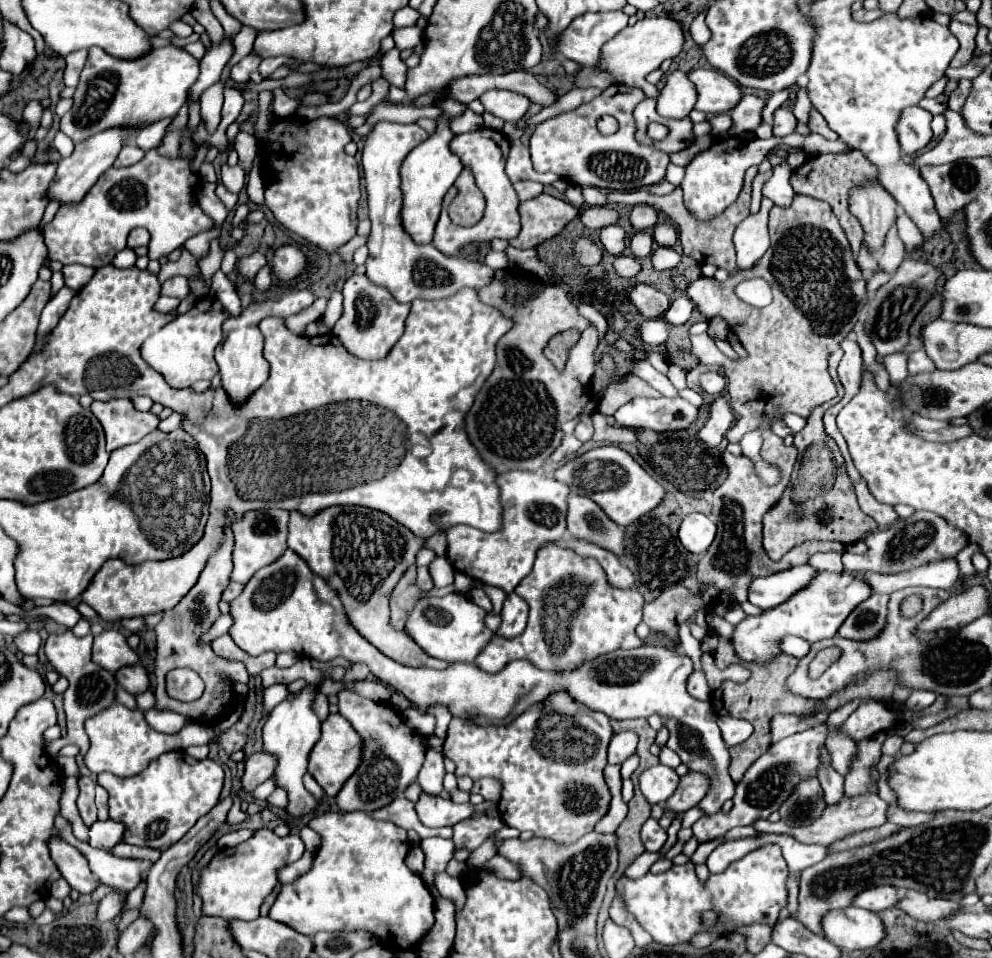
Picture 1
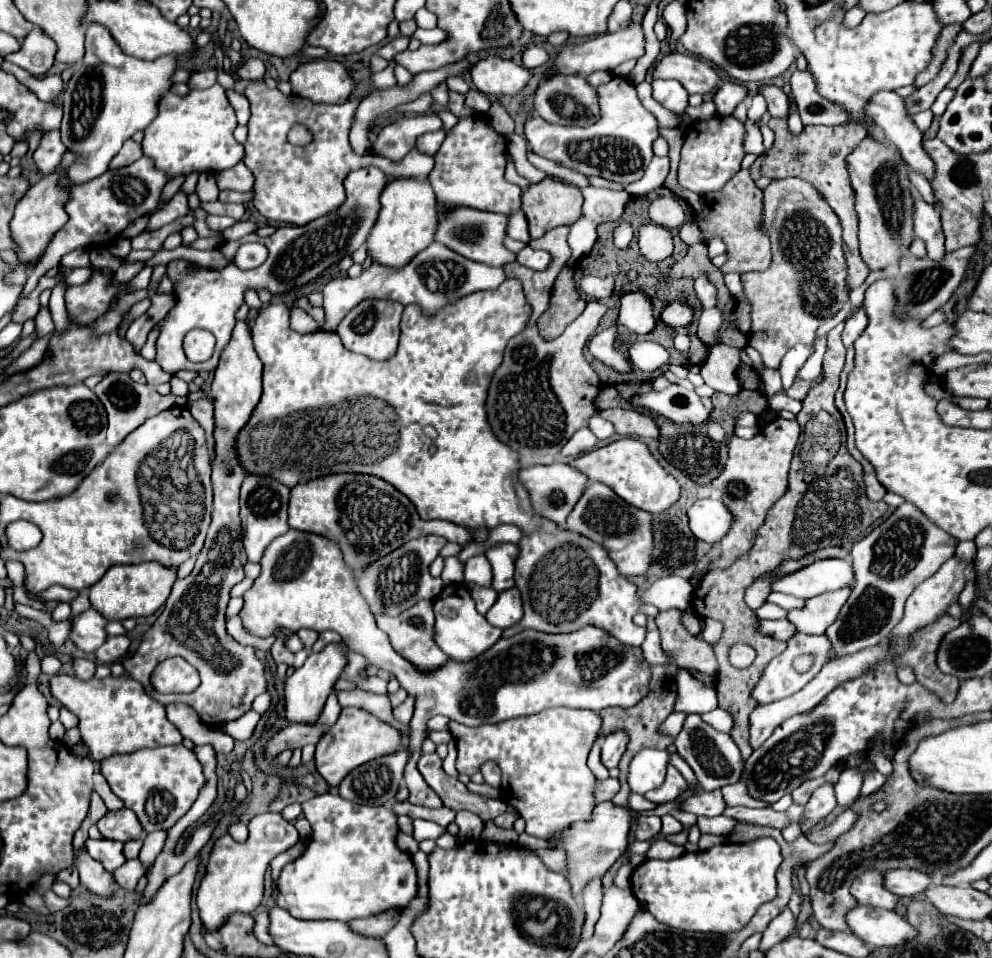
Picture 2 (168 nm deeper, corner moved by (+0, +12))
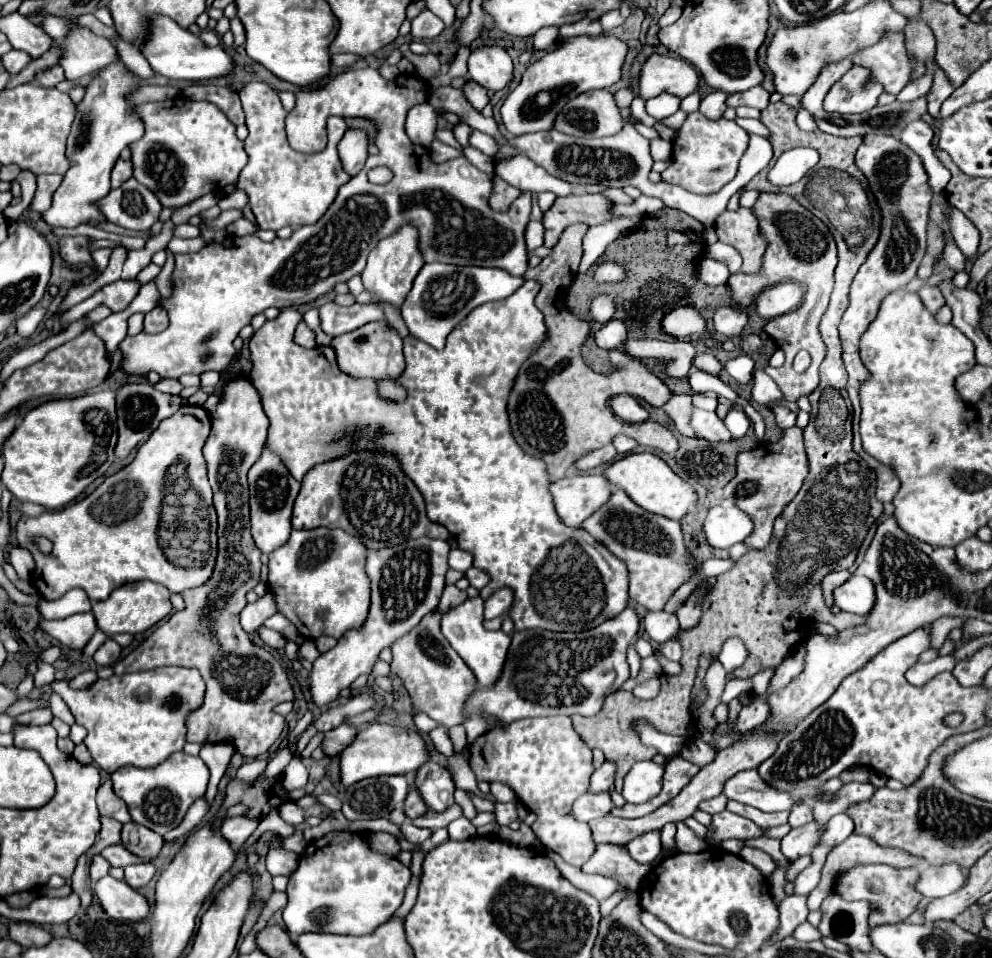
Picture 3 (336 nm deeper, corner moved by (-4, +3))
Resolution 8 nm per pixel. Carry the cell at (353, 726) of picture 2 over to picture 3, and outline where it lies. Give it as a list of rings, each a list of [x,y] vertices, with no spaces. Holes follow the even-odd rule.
[[[374,722],[362,728],[352,740],[352,744],[338,754],[338,758],[340,758],[340,782],[344,786],[350,786],[354,782],[360,782],[372,776],[416,772],[428,760],[428,750],[422,736],[416,730],[406,730],[406,728]]]

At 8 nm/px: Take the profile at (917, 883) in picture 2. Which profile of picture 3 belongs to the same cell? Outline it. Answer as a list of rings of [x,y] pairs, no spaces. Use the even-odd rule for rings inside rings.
[[[944,864],[944,866],[928,866],[920,872],[920,880],[916,882],[916,892],[924,898],[938,898],[952,894],[966,882],[968,870],[962,870],[958,864]]]

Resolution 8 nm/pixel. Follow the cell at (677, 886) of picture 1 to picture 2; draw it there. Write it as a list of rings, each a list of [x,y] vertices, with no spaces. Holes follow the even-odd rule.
[[[762,837],[750,843],[722,843],[706,851],[682,853],[676,859],[646,859],[632,873],[632,891],[640,907],[656,917],[656,921],[700,933],[734,933],[748,925],[760,905],[776,897],[776,871],[782,863],[780,847],[774,839]]]

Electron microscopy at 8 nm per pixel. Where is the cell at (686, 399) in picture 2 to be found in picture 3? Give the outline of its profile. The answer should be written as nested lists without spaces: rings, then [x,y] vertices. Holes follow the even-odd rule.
[[[692,408],[692,416],[690,416],[690,424],[692,430],[696,432],[698,438],[704,440],[732,440],[730,432],[726,430],[726,426],[722,424],[722,420],[716,416],[716,412],[706,412],[702,408]]]

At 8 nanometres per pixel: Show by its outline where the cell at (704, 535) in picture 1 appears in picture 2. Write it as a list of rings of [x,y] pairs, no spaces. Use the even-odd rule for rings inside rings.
[[[698,499],[688,509],[688,519],[690,519],[692,533],[698,539],[714,545],[730,531],[736,517],[722,501]]]

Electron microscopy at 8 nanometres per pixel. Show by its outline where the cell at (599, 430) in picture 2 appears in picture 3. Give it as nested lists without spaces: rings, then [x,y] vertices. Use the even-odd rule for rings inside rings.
[[[614,436],[612,444],[614,444],[614,448],[618,450],[618,454],[628,454],[628,452],[632,452],[632,450],[638,446],[638,444],[636,444],[632,438],[628,438],[628,436]]]

